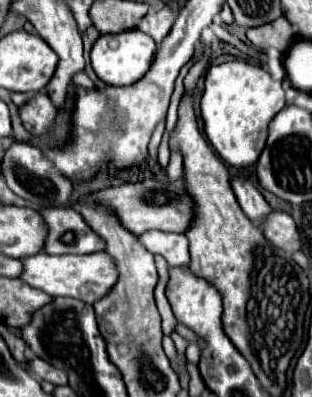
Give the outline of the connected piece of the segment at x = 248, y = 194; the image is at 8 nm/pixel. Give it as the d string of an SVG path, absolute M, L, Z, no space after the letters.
M233 179L231 185L233 185L235 197L237 197L241 209L245 211L245 215L247 215L253 223L261 225L263 219L271 213L269 203L267 203L267 201L263 199L263 195L261 195L249 181L245 181L245 179Z

